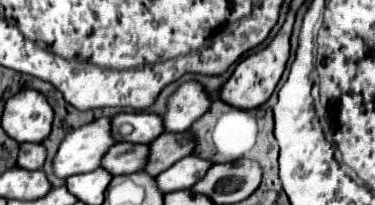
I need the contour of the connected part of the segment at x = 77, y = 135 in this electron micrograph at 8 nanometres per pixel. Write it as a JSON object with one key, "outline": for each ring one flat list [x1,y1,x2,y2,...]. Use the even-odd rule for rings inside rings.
{"outline":[[98,118,86,126,70,130,52,160,54,176,68,178,72,174,96,170,112,144,110,118]]}

